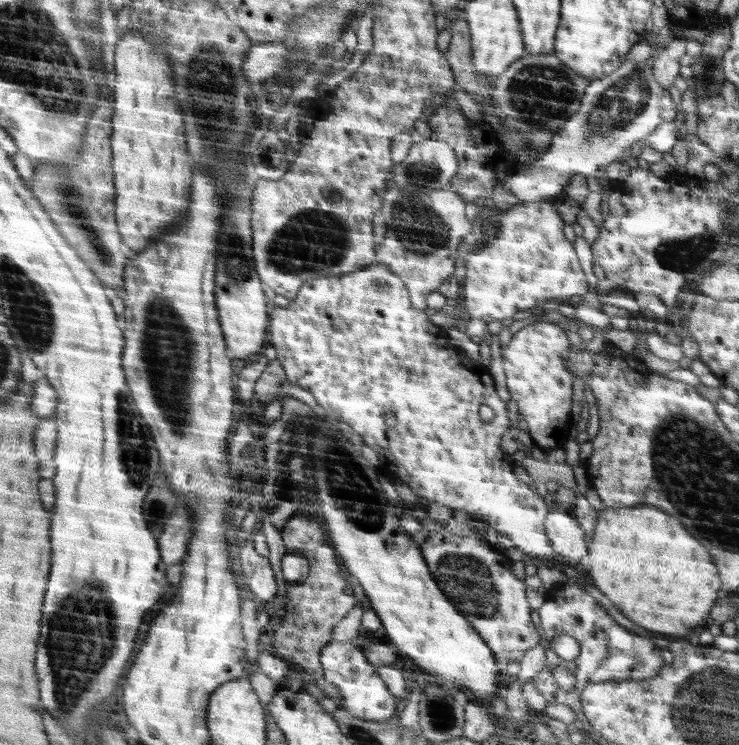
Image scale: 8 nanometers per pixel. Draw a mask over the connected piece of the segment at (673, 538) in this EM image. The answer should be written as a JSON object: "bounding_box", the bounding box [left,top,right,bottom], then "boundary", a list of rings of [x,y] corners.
{"bounding_box":[588,506,720,634],"boundary":[[[636,506],[600,511],[593,534],[588,554],[593,585],[632,622],[654,632],[686,634],[708,616],[710,608],[718,600],[716,592],[720,590],[720,580],[710,554],[676,518],[662,510],[654,506]]]}

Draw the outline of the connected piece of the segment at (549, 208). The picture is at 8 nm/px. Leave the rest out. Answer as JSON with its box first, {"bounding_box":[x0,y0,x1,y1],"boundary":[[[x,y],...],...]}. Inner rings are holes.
{"bounding_box":[461,197,588,324],"boundary":[[[554,197],[548,199],[542,199],[536,202],[519,202],[517,205],[506,211],[498,211],[498,215],[494,218],[498,224],[498,233],[492,237],[492,240],[485,241],[484,243],[477,244],[475,248],[470,247],[466,250],[466,278],[463,285],[461,285],[462,294],[461,300],[465,303],[465,308],[470,315],[470,318],[480,318],[488,324],[493,320],[502,320],[504,318],[513,317],[514,314],[520,311],[532,310],[535,306],[541,306],[545,301],[551,301],[554,299],[568,300],[572,296],[584,296],[588,292],[588,282],[586,282],[586,276],[578,264],[578,256],[574,252],[574,246],[564,238],[564,219],[560,216],[560,213],[556,211],[554,207]]]}

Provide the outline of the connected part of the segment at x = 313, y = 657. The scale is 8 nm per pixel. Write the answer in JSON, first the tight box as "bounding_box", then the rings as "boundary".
{"bounding_box":[272,516,356,682],"boundary":[[[294,516],[290,520],[290,528],[282,530],[282,538],[286,544],[286,550],[298,550],[306,554],[310,564],[308,576],[297,583],[287,585],[287,596],[285,599],[285,617],[282,626],[273,633],[272,650],[274,654],[284,659],[290,665],[302,667],[304,673],[310,675],[313,682],[324,677],[322,669],[321,653],[332,638],[334,626],[346,617],[356,607],[354,595],[346,596],[344,586],[346,578],[340,570],[338,558],[330,542],[326,540],[322,526],[308,520],[306,516]]]}

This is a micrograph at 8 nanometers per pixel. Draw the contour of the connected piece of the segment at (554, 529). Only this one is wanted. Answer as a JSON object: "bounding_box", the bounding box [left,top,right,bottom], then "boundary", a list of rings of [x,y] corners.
{"bounding_box":[546,507,586,561],"boundary":[[[558,507],[550,512],[546,518],[546,535],[553,544],[554,552],[558,553],[564,561],[584,559],[586,548],[586,532],[578,524],[578,520],[568,514],[566,510]]]}

